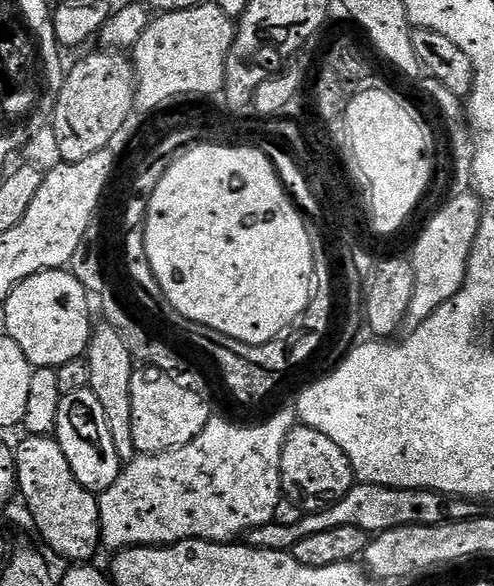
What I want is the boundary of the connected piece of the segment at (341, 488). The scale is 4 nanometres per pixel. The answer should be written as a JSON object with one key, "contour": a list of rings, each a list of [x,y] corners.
{"contour":[[[294,425],[283,444],[281,457],[281,488],[284,497],[301,506],[302,511],[322,510],[335,504],[355,484],[355,475],[351,468],[351,460],[335,444],[335,440],[327,440],[323,432],[310,426]]]}

